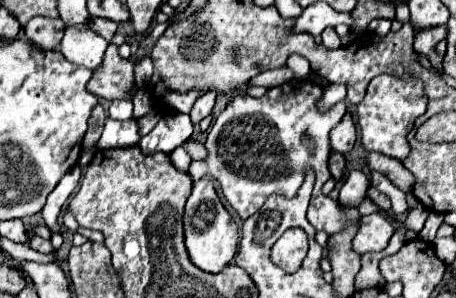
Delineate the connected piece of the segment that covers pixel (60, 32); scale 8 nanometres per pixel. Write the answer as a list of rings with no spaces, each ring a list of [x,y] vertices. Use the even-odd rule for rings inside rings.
[[[36,16],[32,18],[26,26],[26,38],[40,46],[40,48],[56,48],[64,36],[64,28],[66,24],[60,18],[44,18],[44,16]]]

